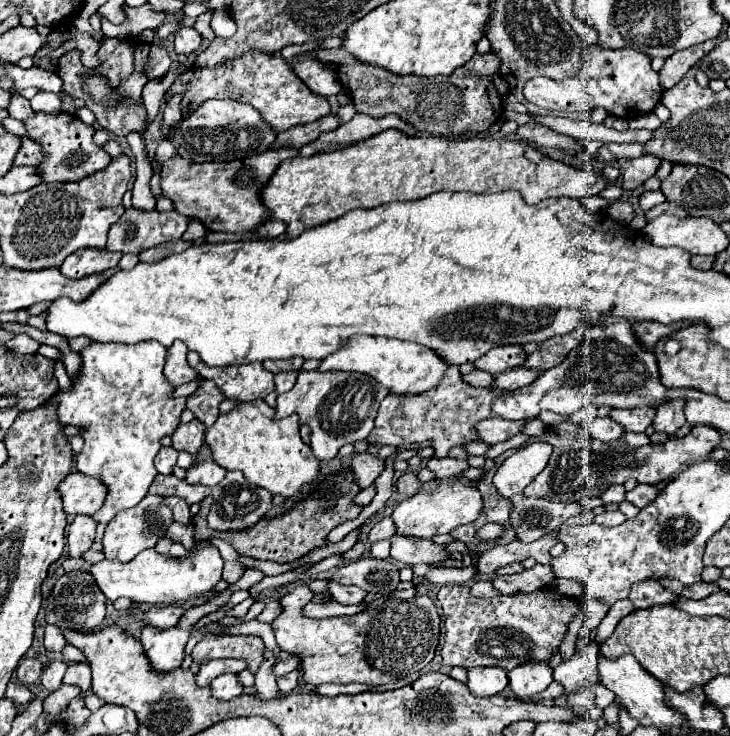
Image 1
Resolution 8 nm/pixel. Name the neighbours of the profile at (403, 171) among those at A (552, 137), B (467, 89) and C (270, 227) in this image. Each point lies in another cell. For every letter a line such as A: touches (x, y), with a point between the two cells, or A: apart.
A: touches (528, 143)
B: touches (451, 137)
C: touches (282, 221)

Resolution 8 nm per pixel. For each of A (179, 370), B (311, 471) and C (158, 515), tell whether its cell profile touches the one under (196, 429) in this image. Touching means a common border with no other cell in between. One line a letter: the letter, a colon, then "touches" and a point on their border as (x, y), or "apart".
A: apart
B: touches (204, 435)
C: apart

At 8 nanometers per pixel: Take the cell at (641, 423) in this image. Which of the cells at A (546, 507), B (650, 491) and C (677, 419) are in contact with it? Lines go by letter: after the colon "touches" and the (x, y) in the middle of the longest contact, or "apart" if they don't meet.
A: apart
B: apart
C: touches (654, 416)

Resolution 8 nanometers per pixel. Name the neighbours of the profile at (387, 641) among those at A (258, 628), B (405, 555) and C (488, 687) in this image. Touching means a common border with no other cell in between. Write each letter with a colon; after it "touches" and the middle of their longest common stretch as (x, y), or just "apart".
A: touches (275, 640)
B: apart
C: apart

